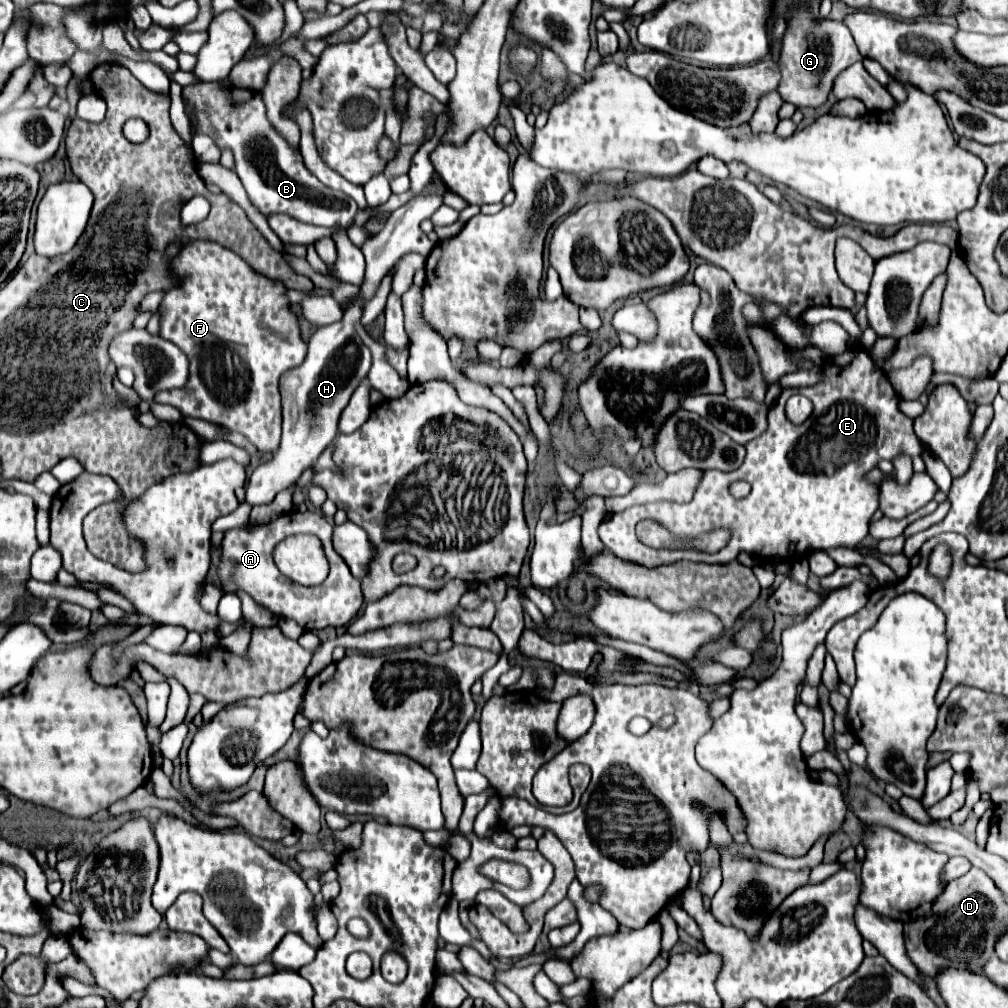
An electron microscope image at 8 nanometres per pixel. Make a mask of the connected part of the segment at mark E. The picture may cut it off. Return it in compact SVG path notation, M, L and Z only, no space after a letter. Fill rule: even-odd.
M848 350L842 356L834 356L830 362L824 364L824 382L812 386L812 388L786 388L776 404L770 406L768 412L768 428L762 436L756 440L750 440L746 444L746 460L738 470L732 472L720 472L720 470L708 470L704 472L704 478L692 498L690 504L676 504L676 502L654 502L644 506L632 506L624 512L618 512L610 516L606 522L598 526L598 534L604 542L604 546L614 552L620 558L640 562L648 568L676 562L676 560L700 560L700 562L728 562L738 556L740 550L746 550L748 554L756 558L768 558L774 554L790 552L792 556L802 556L806 550L826 550L834 546L846 546L854 548L862 542L862 538L868 534L868 524L872 514L878 510L878 486L860 480L868 470L878 466L880 460L892 460L898 454L910 454L918 456L922 454L922 446L918 444L918 438L912 430L912 420L904 416L898 408L898 396L888 382L886 374L880 372L880 368L874 366L870 360L870 354L866 350ZM792 394L802 394L814 402L814 414L804 424L796 426L792 424L784 414L784 404ZM742 480L752 486L750 494L744 498L734 498L730 494L730 484ZM640 518L692 518L692 532L704 534L712 532L716 528L730 530L730 540L726 548L722 548L716 554L706 552L678 552L678 550L656 550L650 546L644 546L636 538L636 524Z

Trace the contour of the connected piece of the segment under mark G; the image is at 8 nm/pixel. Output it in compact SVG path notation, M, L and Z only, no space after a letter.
M802 8L792 14L790 28L784 36L782 56L780 56L780 70L782 80L778 86L778 92L786 102L792 102L794 106L822 106L826 102L826 96L832 90L834 78L854 62L860 62L862 56L854 44L852 34L848 28L844 28L842 22L836 20L818 20L812 18L812 14Z

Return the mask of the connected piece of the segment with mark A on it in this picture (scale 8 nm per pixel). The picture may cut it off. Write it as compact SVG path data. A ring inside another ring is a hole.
M286 512L278 516L274 522L264 526L248 526L248 528L234 528L226 532L226 538L222 540L222 558L220 564L226 564L220 570L220 580L234 580L228 582L228 590L236 592L238 588L248 592L256 604L268 608L278 618L292 618L296 620L304 630L322 630L322 628L340 628L348 626L350 620L358 614L362 608L362 590L360 580L348 572L348 566L344 560L334 552L330 538L332 538L332 524L320 514L320 512ZM292 534L314 534L320 538L324 552L328 554L330 562L330 574L328 578L318 586L302 586L292 582L290 578L282 576L282 572L276 568L272 552L278 542Z

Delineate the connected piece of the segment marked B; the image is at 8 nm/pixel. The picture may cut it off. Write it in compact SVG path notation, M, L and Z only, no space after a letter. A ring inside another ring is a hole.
M208 82L186 86L182 90L186 104L196 110L196 134L208 134L220 150L232 148L236 158L236 174L242 180L252 204L264 214L288 214L300 222L316 226L350 228L358 212L358 204L344 192L332 192L316 180L296 152L272 128L260 92L232 88L226 82Z

